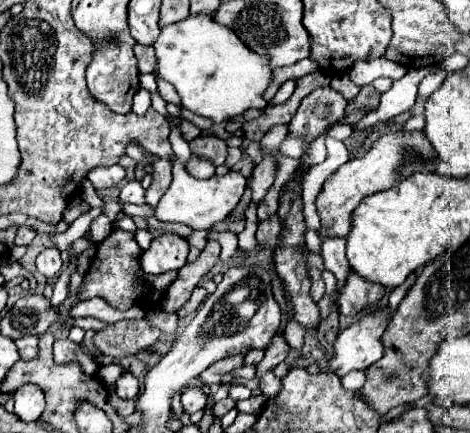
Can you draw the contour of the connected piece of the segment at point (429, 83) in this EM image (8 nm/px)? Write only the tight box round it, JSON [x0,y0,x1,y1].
[418,70,448,98]

